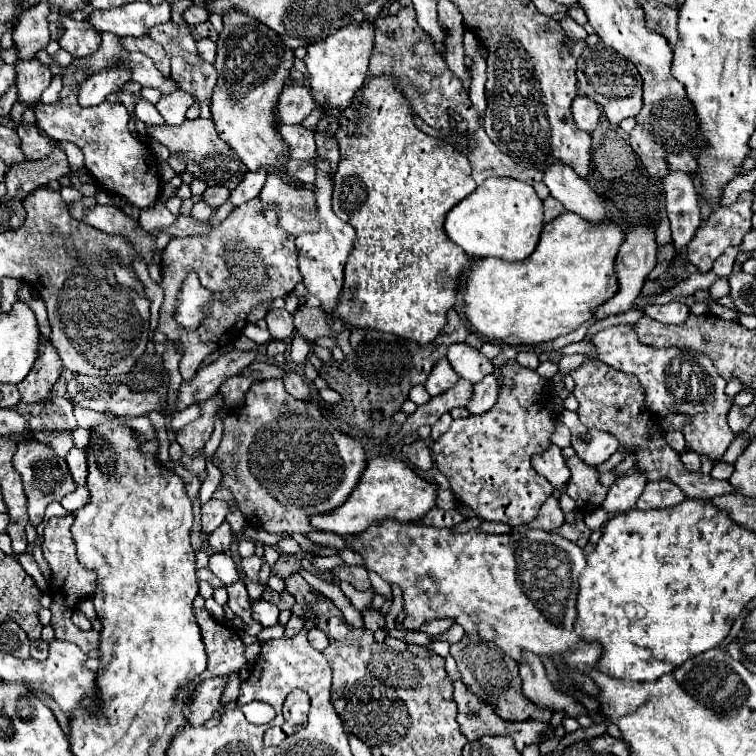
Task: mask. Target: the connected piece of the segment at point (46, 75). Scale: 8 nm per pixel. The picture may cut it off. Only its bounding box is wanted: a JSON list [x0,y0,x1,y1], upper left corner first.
[16,59,52,105]

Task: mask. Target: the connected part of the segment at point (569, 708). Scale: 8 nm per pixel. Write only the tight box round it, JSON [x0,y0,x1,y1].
[518,651,590,717]

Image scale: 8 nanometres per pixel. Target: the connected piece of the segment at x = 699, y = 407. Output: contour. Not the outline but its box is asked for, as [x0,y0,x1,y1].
[592,325,736,463]

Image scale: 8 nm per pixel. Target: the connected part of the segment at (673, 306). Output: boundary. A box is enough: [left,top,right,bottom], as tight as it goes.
[642,301,690,323]

